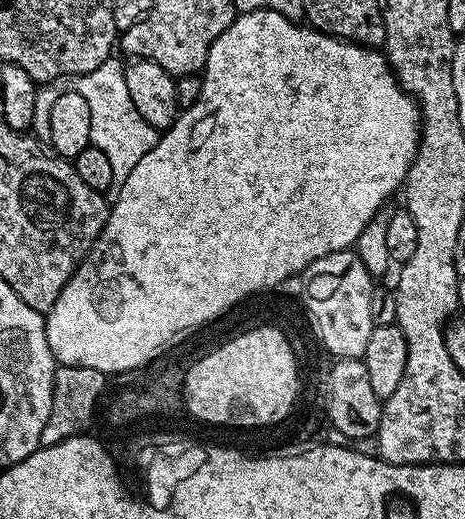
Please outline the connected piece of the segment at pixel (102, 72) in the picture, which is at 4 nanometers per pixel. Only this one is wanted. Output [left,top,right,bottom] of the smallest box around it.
[73,57,159,188]

